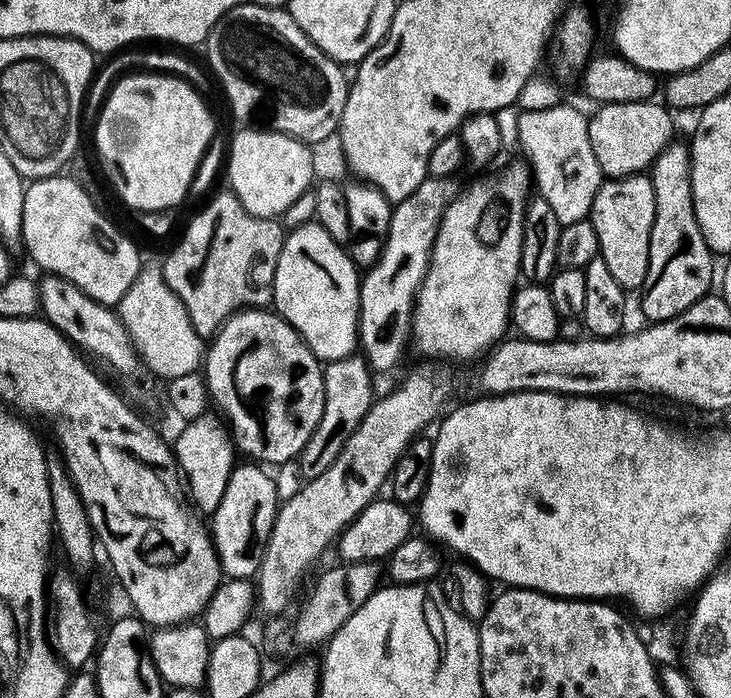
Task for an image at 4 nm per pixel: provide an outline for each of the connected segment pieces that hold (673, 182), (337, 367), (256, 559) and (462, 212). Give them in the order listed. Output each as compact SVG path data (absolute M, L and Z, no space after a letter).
M680 138L673 139L650 169L654 186L654 226L650 226L650 266L646 270L646 282L640 296L640 308L645 321L669 320L682 314L694 302L709 295L712 284L712 259L714 253L709 248L702 230L698 226L698 214L692 197L692 149Z
M353 354L346 358L329 360L323 365L324 369L324 405L322 418L318 418L318 426L314 434L310 434L310 442L301 450L298 457L300 472L305 481L313 480L322 475L342 454L348 444L348 439L358 430L362 418L372 409L374 395L372 396L372 379L374 373L368 366L363 355Z
M244 463L232 469L226 482L226 494L222 494L218 510L210 516L210 535L212 545L216 547L216 557L220 559L220 571L230 580L255 577L276 521L278 507L276 484L264 473L267 471L259 463Z
M512 164L509 168L504 168L500 172L497 180L482 180L478 184L472 184L463 189L456 199L450 202L450 206L444 212L444 217L440 219L440 229L436 235L436 241L432 247L432 257L428 263L428 269L424 275L424 280L420 284L420 292L416 295L416 306L412 309L412 335L414 348L424 355L424 358L431 358L436 362L448 362L444 360L472 360L483 357L485 353L496 347L501 340L505 339L506 333L510 328L510 317L514 307L514 297L521 279L520 259L522 258L522 238L524 237L524 209L527 208L530 193L534 188L534 180L530 175L529 165Z

